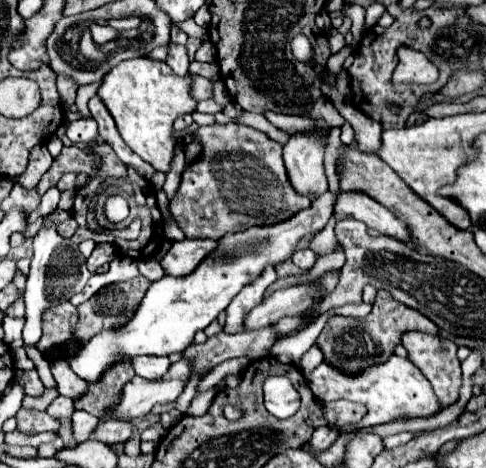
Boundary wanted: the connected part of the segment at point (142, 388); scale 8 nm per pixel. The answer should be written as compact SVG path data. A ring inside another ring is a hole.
M180 359L170 367L170 373L162 377L162 381L146 381L144 377L134 377L122 391L122 399L118 407L110 411L106 417L122 415L122 417L140 417L150 413L156 403L174 401L186 387L188 379L192 377L194 367L192 361Z

